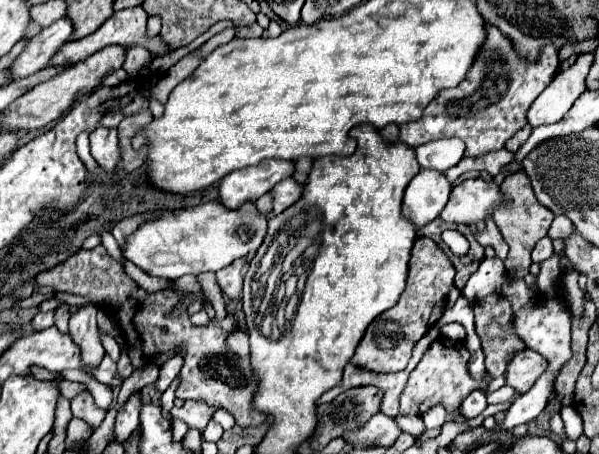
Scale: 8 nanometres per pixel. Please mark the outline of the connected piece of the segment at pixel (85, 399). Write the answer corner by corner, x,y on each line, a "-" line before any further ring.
89,391
81,393
77,399
71,401
71,409
73,409
73,417
79,417
83,421
87,421
93,429
97,429
103,419
105,419
105,411
99,409
95,403
93,403
93,397

